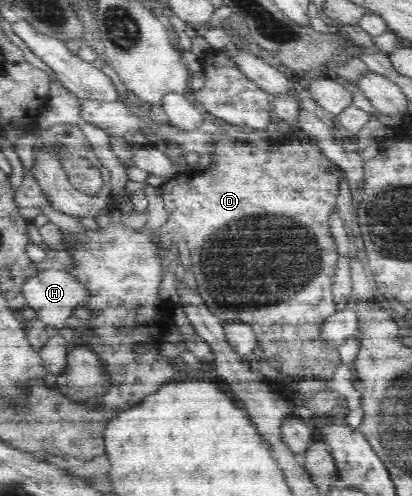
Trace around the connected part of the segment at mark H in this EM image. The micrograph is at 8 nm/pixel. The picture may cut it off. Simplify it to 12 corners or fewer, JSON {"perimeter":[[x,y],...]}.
{"perimeter":[[61,270],[29,276],[20,288],[49,330],[88,295]]}

